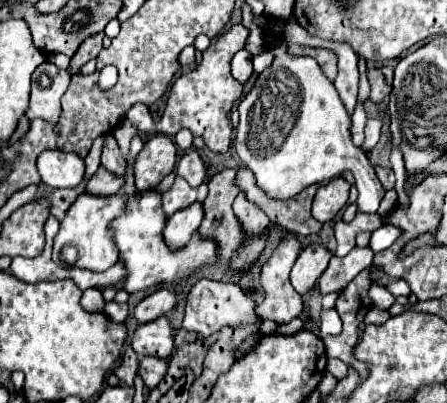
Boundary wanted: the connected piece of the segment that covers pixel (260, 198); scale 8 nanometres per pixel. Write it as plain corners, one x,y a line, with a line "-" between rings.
247,167
239,169
237,185
247,193
249,201
257,203
267,213
275,225
281,225
283,229
297,235
315,235
321,231
323,225
311,215
313,197
319,185
307,187
303,193
295,195
295,199
271,199
265,191
259,191
259,187
255,187
255,177

